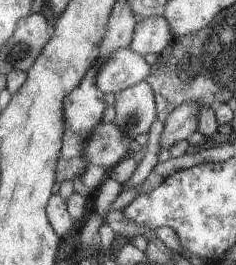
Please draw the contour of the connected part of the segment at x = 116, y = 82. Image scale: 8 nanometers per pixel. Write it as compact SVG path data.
M118 49L114 51L106 63L100 65L96 73L96 87L102 93L120 93L128 87L137 85L144 81L152 71L144 55L139 55L129 49Z

